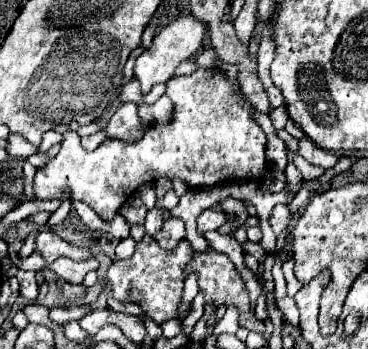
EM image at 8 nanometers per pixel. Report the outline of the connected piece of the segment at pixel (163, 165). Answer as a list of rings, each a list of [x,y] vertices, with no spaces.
[[[199,68],[191,76],[169,80],[165,94],[173,98],[175,114],[165,126],[149,126],[141,140],[105,140],[97,150],[85,152],[77,144],[77,132],[67,132],[59,154],[35,174],[35,198],[81,200],[105,222],[111,222],[139,184],[163,176],[181,178],[187,186],[215,186],[227,178],[261,178],[267,170],[265,132],[251,118],[249,104],[235,98],[237,92],[239,88],[225,80],[219,70]]]

